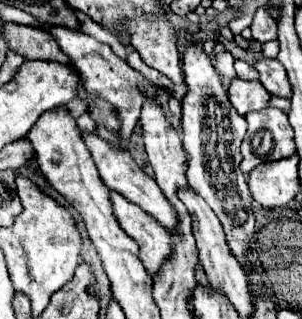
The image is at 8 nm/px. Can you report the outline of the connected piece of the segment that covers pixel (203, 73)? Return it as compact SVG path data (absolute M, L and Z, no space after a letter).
M191 43L185 47L181 57L181 69L185 73L187 91L181 99L181 123L183 123L183 147L189 155L187 179L189 187L201 195L207 205L219 217L223 231L227 235L227 243L237 257L237 261L245 267L247 241L253 237L255 219L251 211L251 193L241 173L241 151L239 145L247 131L247 121L239 115L229 103L227 89L221 81L221 75L211 65L209 55L203 51L199 43Z

